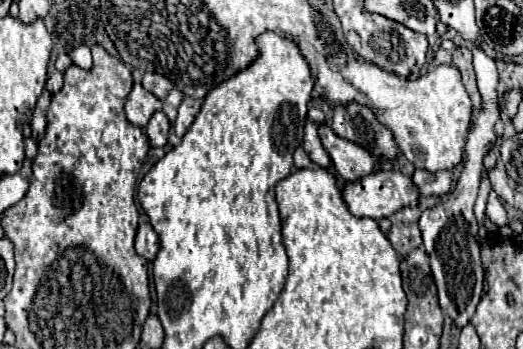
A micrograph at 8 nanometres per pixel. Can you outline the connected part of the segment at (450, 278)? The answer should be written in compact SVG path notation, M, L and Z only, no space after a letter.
M475 49L473 51L473 67L477 73L477 85L483 97L483 109L473 121L473 131L469 131L465 153L467 153L467 163L461 171L461 177L457 181L455 191L447 197L447 201L441 201L439 205L425 209L419 219L419 227L423 233L423 245L425 253L429 255L431 263L431 273L439 291L439 305L443 313L447 313L459 327L465 327L475 313L475 305L479 303L481 289L483 289L483 267L481 267L481 257L479 257L479 241L477 241L477 219L473 215L473 205L477 199L479 191L479 181L481 181L481 171L483 171L483 157L487 153L487 145L495 143L495 133L493 125L499 119L499 109L497 109L497 83L499 83L499 73L495 61L485 55L485 51Z

